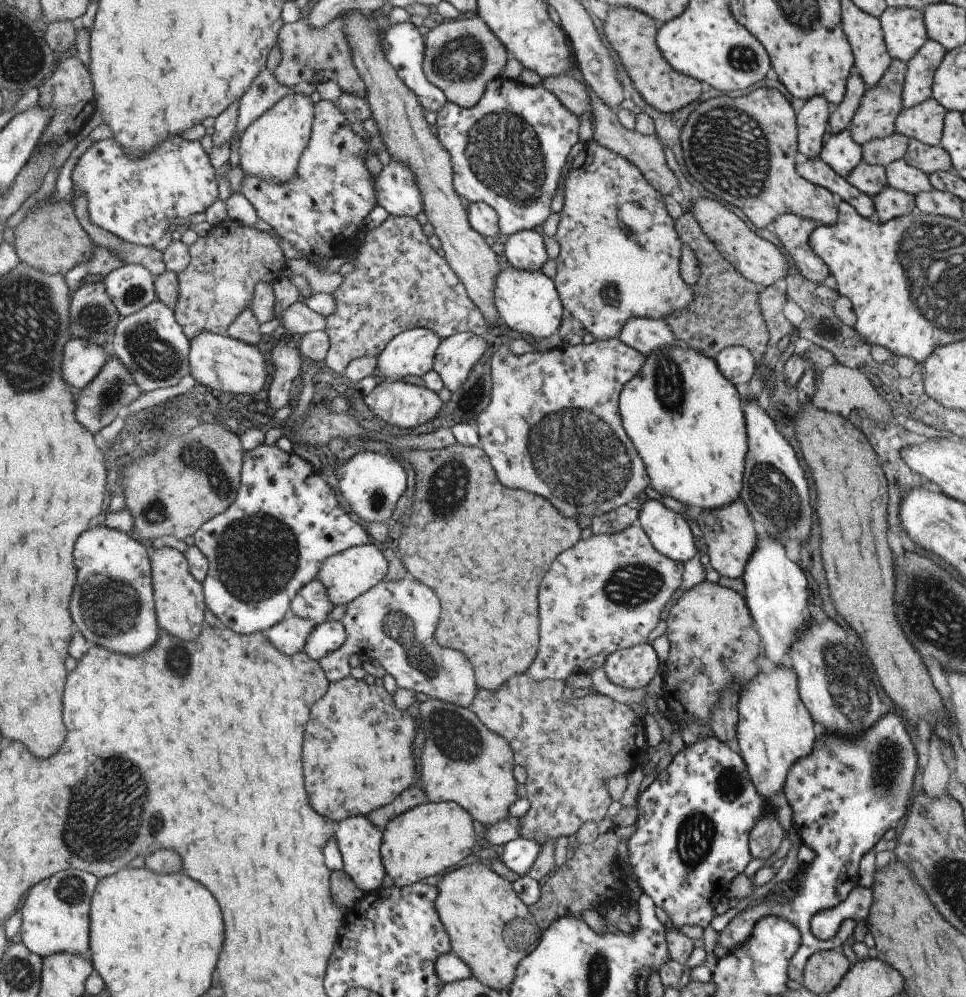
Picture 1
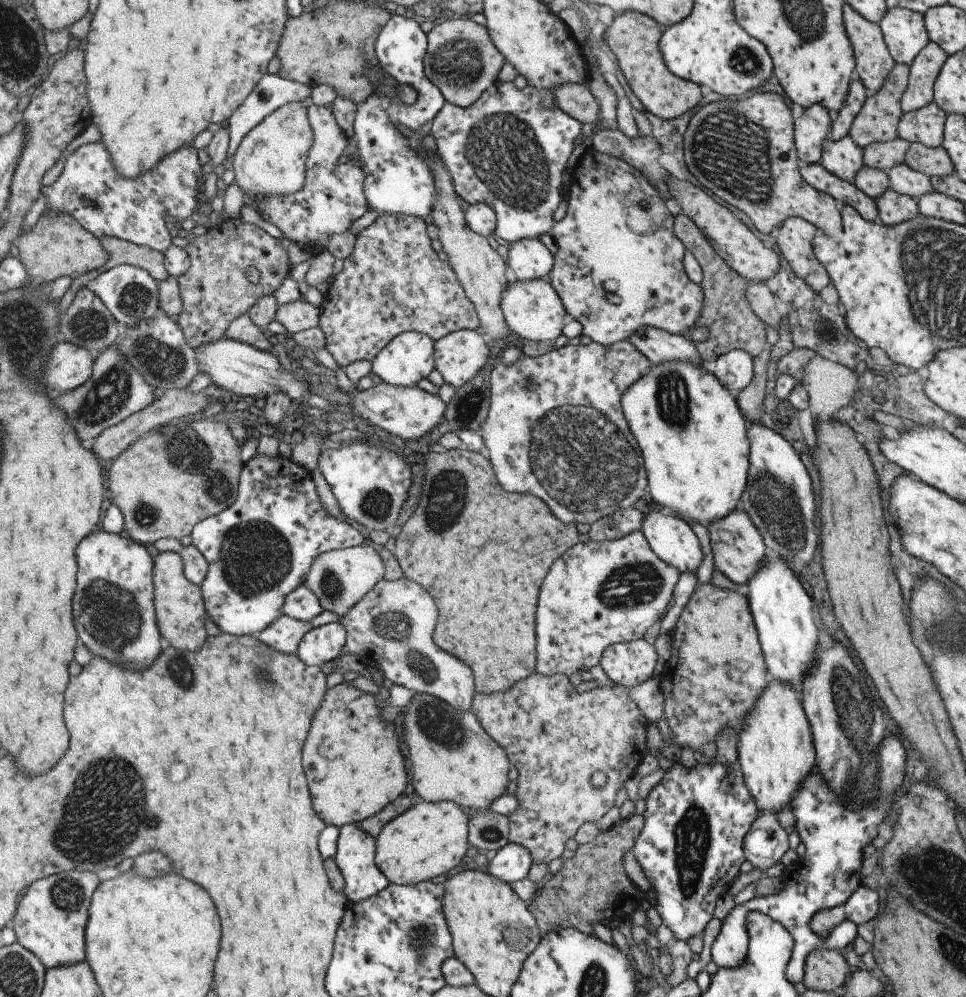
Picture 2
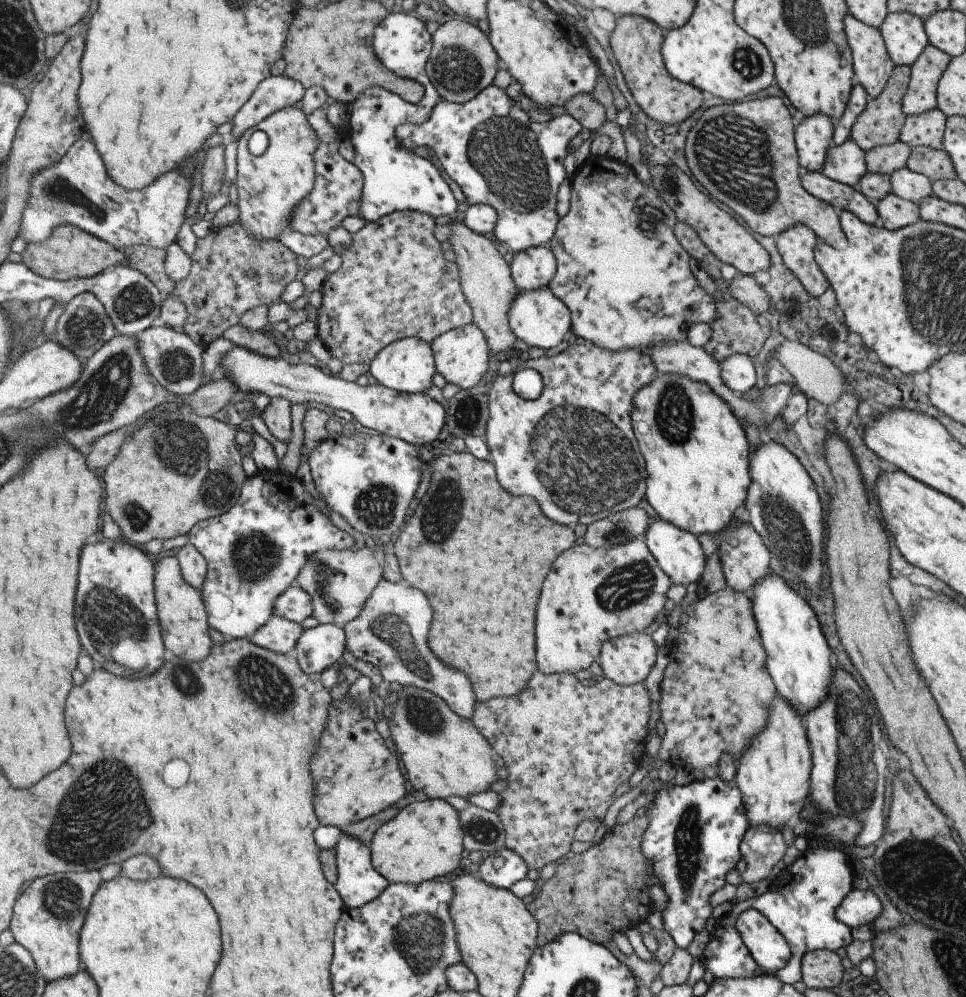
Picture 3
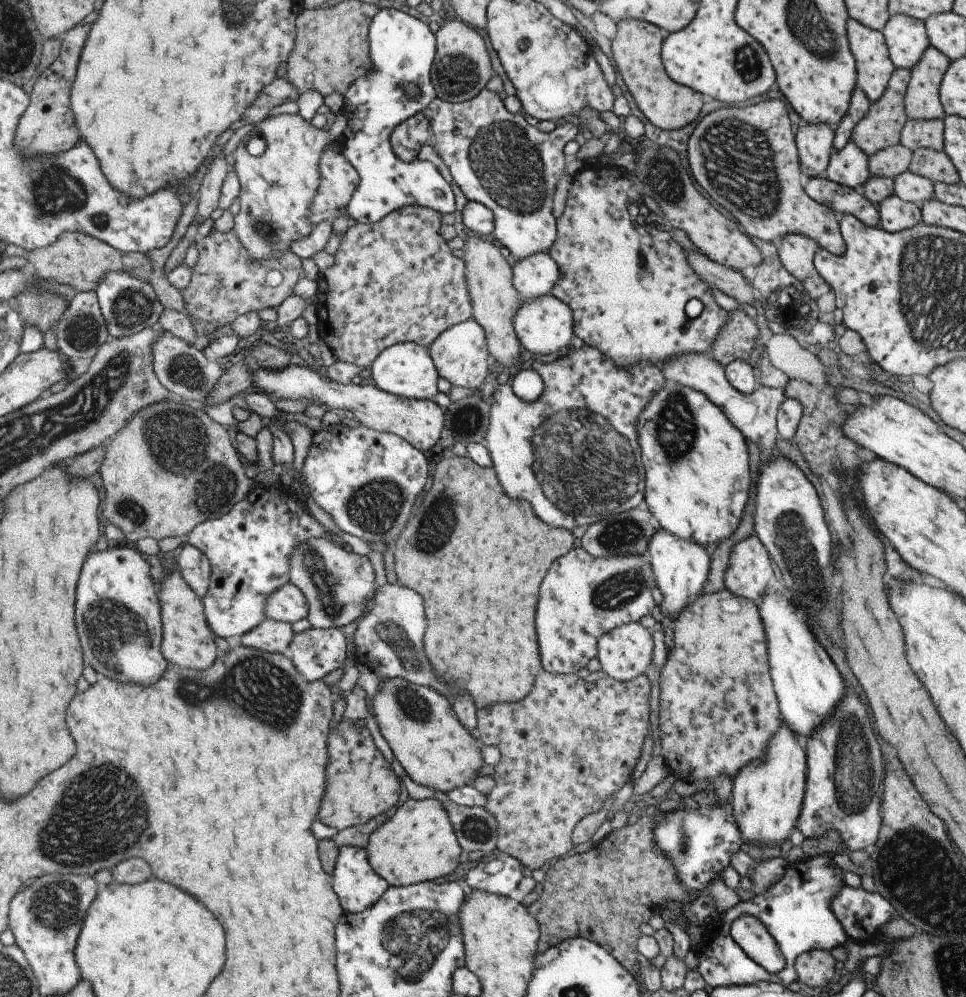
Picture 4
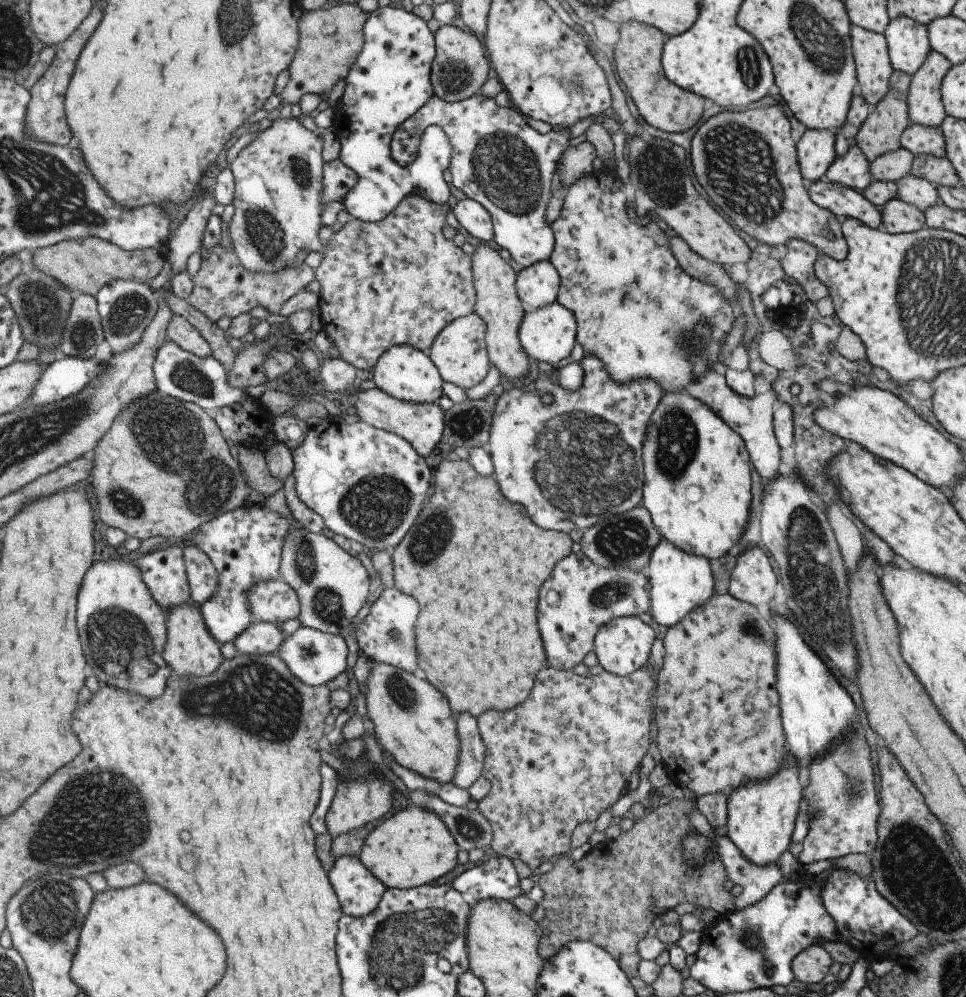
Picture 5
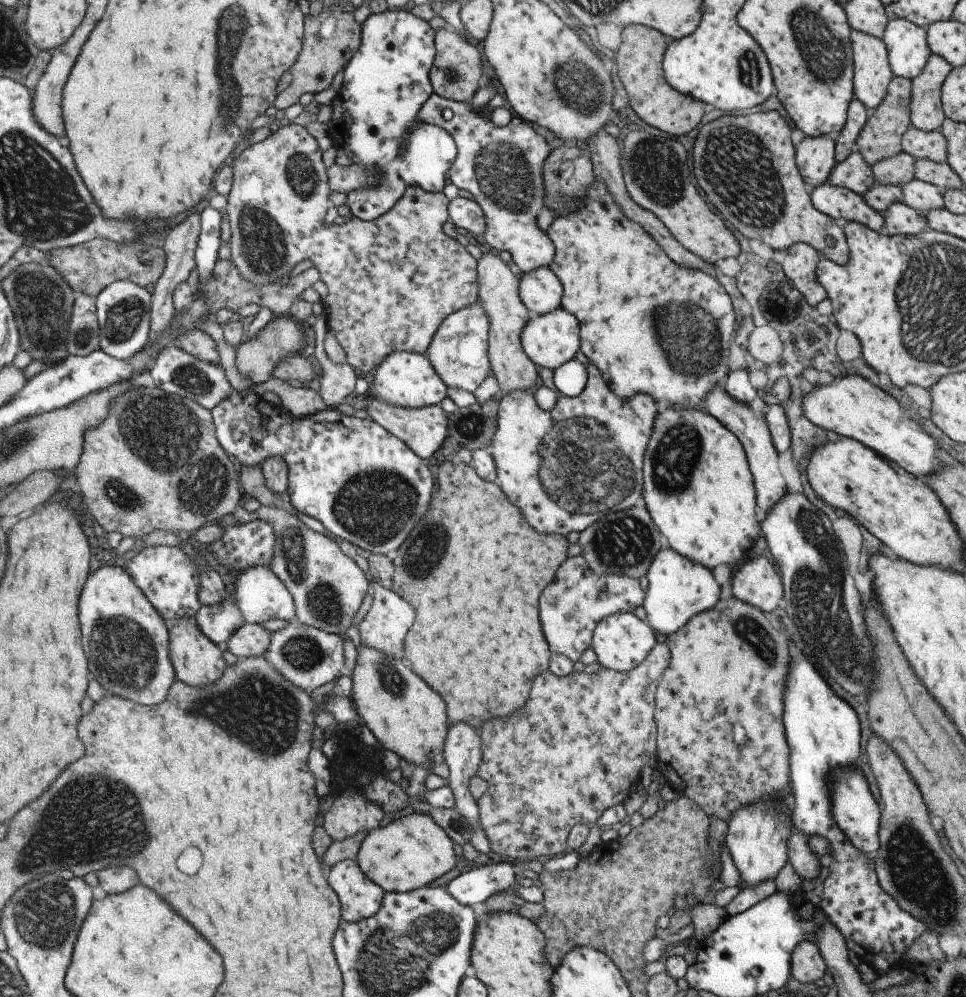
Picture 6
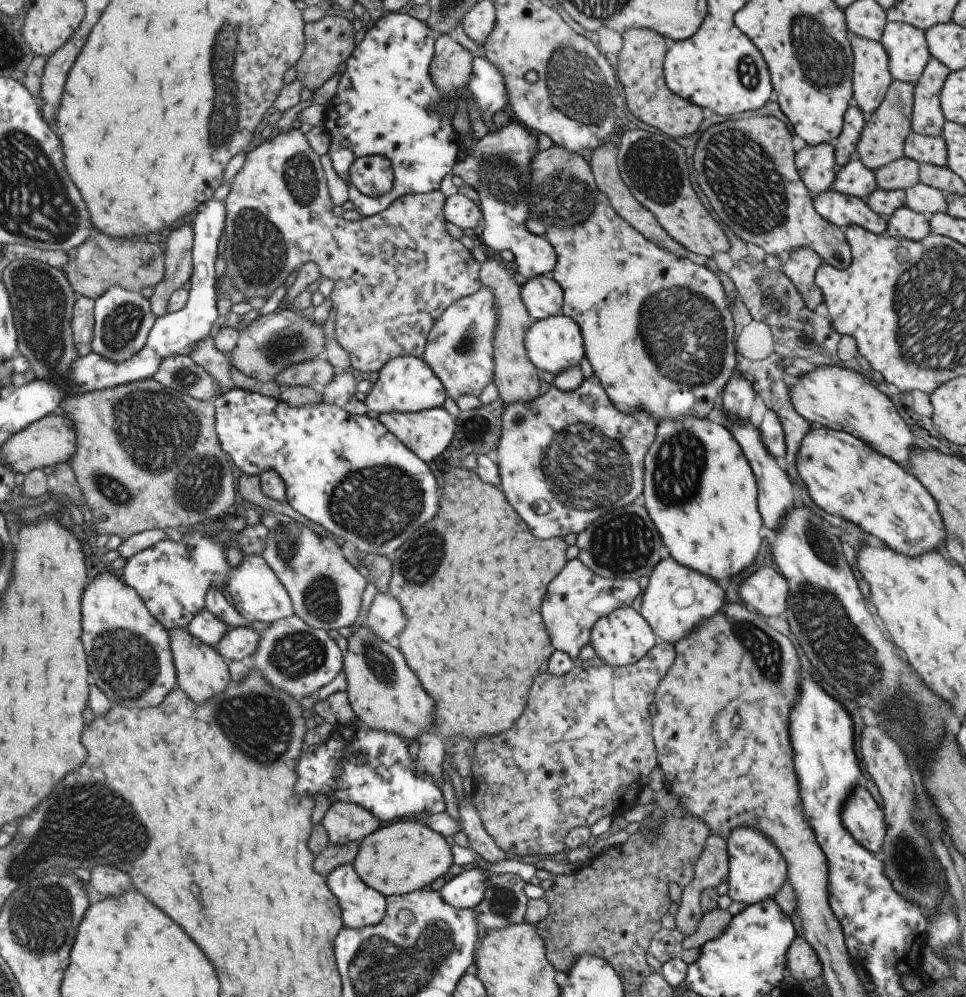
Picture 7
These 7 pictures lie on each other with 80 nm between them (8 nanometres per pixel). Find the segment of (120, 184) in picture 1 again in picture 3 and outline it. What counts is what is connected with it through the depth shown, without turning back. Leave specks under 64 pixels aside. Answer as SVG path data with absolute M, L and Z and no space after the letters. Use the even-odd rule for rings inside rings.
M80 139L62 160L43 168L33 178L29 206L17 236L27 245L41 244L51 238L55 228L73 224L117 249L138 246L169 249L186 222L191 181L181 170L171 170L145 190L127 190L111 178L93 141Z

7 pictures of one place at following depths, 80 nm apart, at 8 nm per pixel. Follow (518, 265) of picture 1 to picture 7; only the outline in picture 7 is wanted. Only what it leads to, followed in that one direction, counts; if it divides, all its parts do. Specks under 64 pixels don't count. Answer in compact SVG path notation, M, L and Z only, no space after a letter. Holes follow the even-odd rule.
M549 274L520 281L519 296L533 320L560 312L562 290Z

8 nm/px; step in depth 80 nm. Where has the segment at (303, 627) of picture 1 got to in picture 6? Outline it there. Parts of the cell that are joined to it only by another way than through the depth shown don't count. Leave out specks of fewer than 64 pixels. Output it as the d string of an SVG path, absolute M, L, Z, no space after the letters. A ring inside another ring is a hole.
M247 623L228 640L227 648L238 659L263 655L272 634L261 623Z

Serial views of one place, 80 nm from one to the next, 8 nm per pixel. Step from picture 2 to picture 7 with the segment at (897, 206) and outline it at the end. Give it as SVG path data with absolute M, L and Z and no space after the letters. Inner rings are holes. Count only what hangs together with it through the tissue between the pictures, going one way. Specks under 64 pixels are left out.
M905 205L899 206L886 219L884 234L900 240L921 240L930 232L928 216L915 212Z

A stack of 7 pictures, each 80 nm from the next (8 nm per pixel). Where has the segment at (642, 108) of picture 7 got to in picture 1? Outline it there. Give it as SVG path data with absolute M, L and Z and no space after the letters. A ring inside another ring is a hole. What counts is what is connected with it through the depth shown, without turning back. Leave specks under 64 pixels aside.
M613 7L609 8L602 22L609 48L617 52L621 66L649 106L659 112L670 113L697 100L701 94L701 84L694 78L675 72L662 57L655 40L658 24L650 16L635 8Z

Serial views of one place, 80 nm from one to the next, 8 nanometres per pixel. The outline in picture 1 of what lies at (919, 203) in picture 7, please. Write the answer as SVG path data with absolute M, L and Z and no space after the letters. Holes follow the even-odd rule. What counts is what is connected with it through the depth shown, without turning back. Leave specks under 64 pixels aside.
M902 158L886 164L884 173L887 185L913 196L932 188L927 175L908 165Z

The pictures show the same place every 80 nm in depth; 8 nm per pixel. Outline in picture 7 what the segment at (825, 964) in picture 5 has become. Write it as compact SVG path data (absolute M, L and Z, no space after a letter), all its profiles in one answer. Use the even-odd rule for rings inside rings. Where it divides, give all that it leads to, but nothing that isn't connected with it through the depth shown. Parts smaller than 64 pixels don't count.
M795 936L786 952L787 974L796 981L807 981L822 975L822 966L811 945Z

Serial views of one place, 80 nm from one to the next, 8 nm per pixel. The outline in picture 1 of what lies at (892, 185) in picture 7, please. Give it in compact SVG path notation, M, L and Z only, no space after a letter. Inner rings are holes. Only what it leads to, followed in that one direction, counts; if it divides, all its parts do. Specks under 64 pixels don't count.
M897 132L880 139L871 139L860 145L862 160L870 165L881 165L892 163L901 159L905 154L908 138Z

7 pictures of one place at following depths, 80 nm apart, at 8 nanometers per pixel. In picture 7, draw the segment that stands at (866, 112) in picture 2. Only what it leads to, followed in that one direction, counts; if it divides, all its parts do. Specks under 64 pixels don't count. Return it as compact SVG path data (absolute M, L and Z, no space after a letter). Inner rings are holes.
M892 79L885 91L883 100L864 122L855 145L855 156L870 171L889 164L902 157L905 137L911 132L910 114L912 113L913 83Z

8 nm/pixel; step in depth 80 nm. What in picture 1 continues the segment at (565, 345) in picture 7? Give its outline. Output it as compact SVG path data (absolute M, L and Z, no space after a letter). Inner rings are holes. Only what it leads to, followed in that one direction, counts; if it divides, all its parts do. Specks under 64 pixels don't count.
M511 265L496 272L492 284L492 303L504 327L530 334L539 340L553 334L559 328L562 305L553 281L541 270L516 269Z

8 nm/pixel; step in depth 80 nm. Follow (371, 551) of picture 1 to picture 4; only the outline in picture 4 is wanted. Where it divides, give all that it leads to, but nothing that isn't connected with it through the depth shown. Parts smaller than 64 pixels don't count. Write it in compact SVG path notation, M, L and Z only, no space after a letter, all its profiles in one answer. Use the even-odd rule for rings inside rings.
M310 539L297 547L289 563L289 583L306 598L306 616L312 628L329 629L343 626L359 619L367 602L373 597L377 585L371 562L366 556L347 552L326 539Z

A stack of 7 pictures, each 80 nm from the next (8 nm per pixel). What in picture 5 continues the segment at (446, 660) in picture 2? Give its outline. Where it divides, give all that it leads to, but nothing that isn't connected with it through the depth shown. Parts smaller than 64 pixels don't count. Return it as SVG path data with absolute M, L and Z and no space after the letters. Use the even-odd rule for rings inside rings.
M385 587L380 595L371 603L369 613L354 630L359 654L365 656L368 663L383 663L398 668L400 671L419 674L417 672L417 658L415 652L415 636L413 626L417 620L419 606L413 596L401 594L395 587ZM467 712L459 714L456 727L460 751L458 752L458 766L454 770L451 783L460 789L467 789L475 778L482 774L486 748L479 736L478 726L473 716L469 716Z

